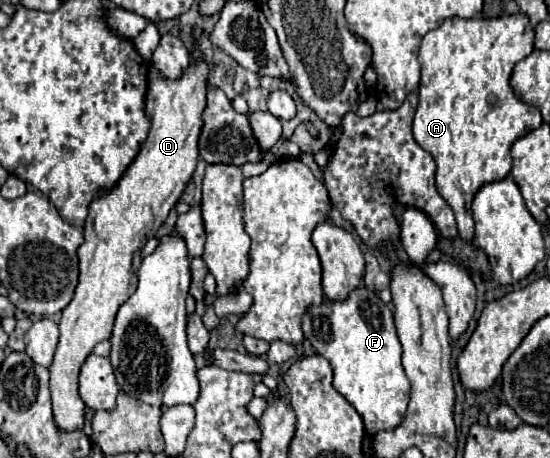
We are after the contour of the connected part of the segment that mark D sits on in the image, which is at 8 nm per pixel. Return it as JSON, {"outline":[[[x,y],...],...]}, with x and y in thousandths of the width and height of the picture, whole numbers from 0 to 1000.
{"outline":[[[364,109],[345,118],[345,140],[320,175],[298,170],[291,153],[273,140],[265,245],[276,275],[269,301],[215,406],[164,445],[153,489],[153,533],[142,541],[145,616],[131,659],[113,677],[109,747],[91,799],[91,856],[105,934],[135,939],[153,930],[153,878],[142,860],[145,799],[178,747],[200,738],[215,672],[251,624],[255,546],[284,515],[356,371],[382,157],[385,144],[371,131]]]}

